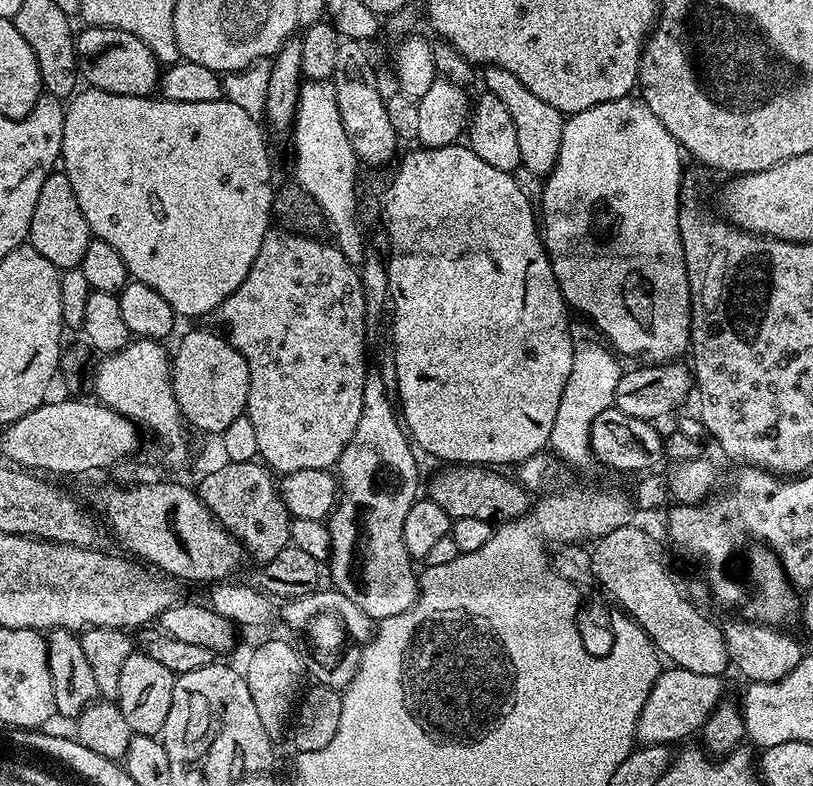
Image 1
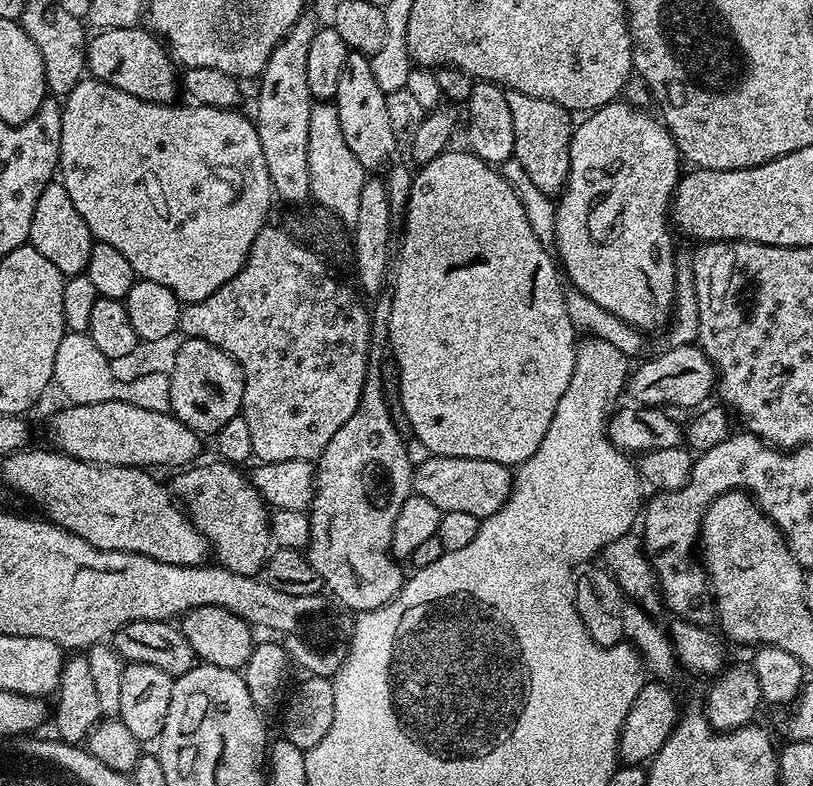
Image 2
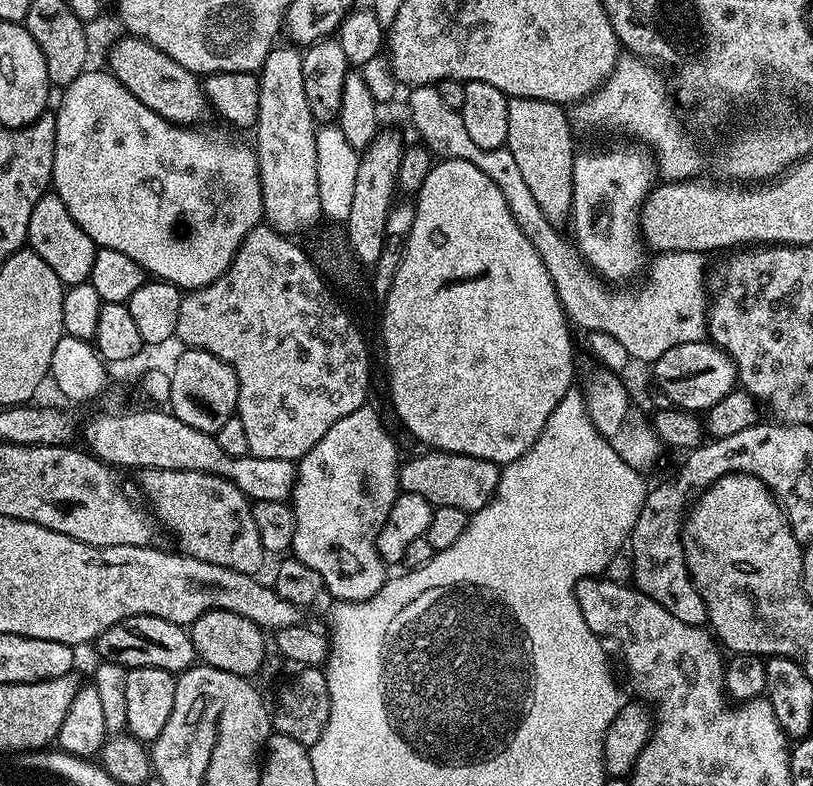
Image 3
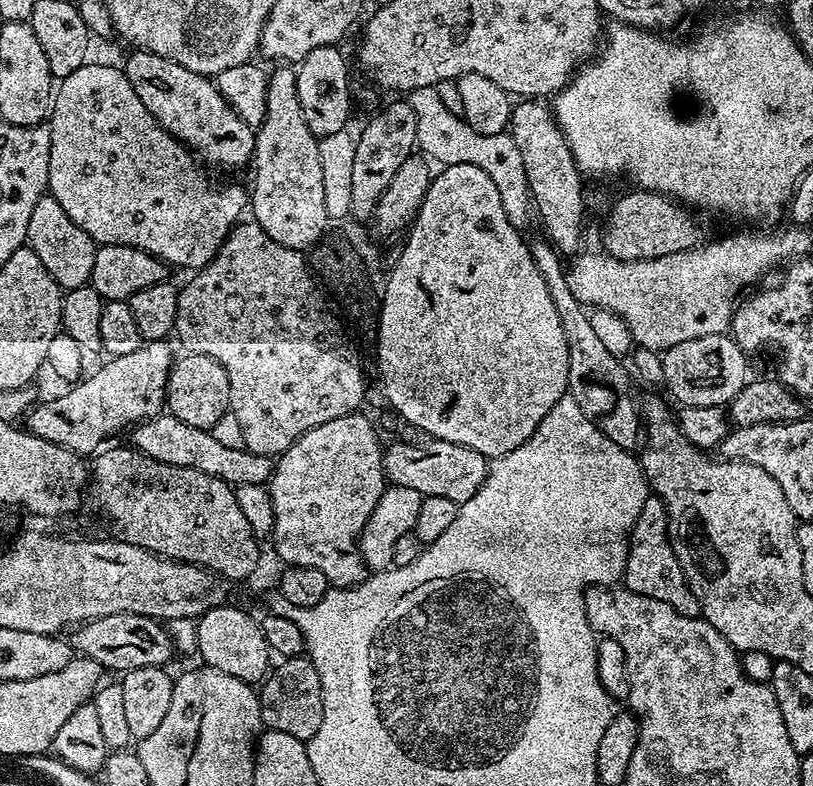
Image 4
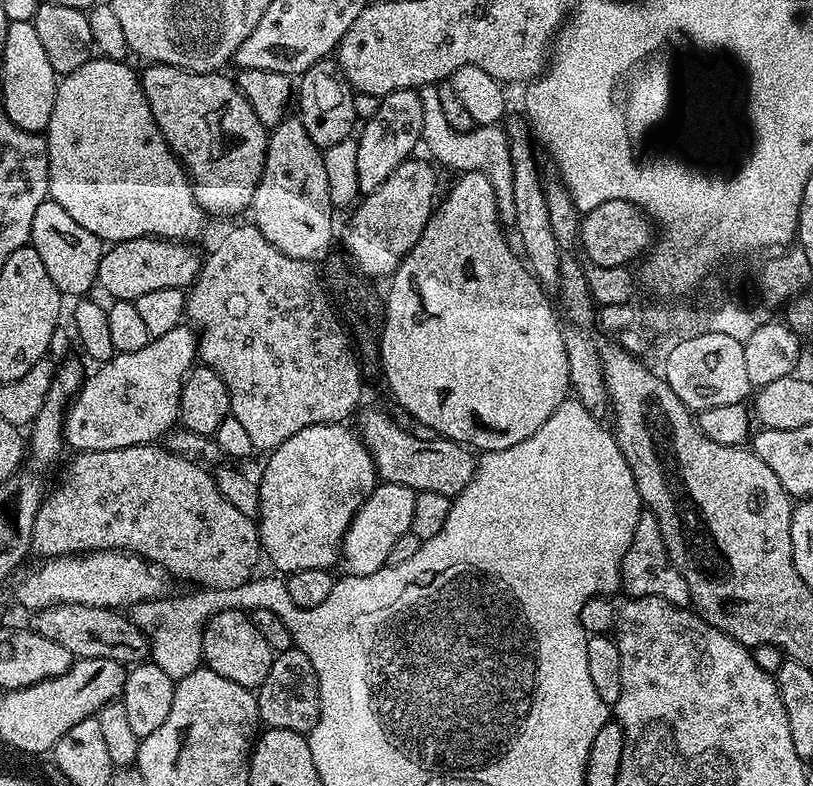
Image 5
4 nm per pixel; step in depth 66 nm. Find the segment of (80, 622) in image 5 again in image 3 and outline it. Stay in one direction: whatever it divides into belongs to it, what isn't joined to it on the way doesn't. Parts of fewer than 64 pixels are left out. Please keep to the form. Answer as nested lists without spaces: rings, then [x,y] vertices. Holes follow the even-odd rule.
[[[128,616],[110,626],[94,641],[101,661],[129,668],[161,668],[173,674],[185,672],[197,663],[192,633],[185,625],[166,622],[157,616]]]

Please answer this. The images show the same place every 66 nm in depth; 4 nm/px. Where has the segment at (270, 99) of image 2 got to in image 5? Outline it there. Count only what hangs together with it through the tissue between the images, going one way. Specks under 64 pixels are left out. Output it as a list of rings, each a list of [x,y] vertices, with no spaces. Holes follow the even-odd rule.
[[[299,115],[285,116],[281,124],[276,125],[268,134],[266,162],[262,170],[262,178],[254,190],[254,198],[250,205],[251,223],[270,242],[282,250],[282,254],[290,254],[290,258],[323,261],[333,251],[332,248],[332,212],[334,205],[330,198],[330,182],[326,182],[326,166],[324,154],[320,147],[310,142],[310,134],[306,134],[306,126],[302,126]]]

